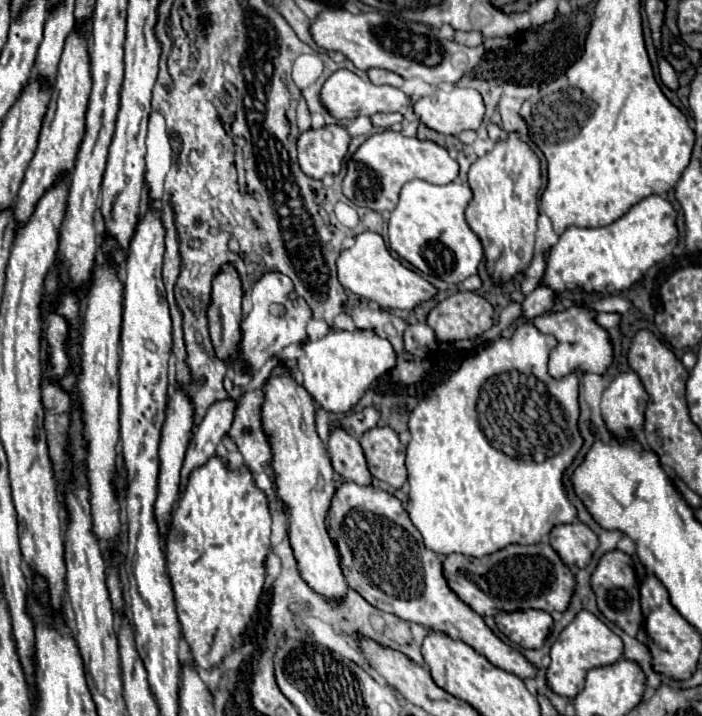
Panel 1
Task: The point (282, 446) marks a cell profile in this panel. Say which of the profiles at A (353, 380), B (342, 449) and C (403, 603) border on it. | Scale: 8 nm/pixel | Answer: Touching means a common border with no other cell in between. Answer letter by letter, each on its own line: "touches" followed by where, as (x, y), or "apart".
A: touches (305, 388)
B: touches (333, 467)
C: touches (333, 541)

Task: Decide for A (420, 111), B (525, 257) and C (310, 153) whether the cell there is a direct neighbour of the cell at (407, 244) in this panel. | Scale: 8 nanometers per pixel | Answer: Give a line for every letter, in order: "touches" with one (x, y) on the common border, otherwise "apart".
A: apart
B: touches (468, 223)
C: apart

